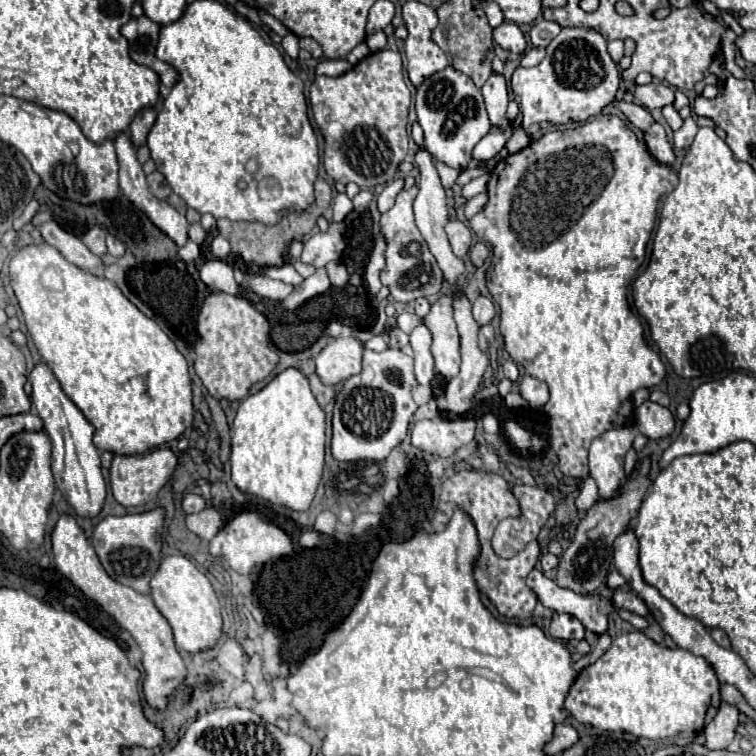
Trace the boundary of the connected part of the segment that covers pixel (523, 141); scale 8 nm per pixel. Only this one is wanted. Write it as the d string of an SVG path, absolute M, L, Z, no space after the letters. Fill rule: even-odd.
M517 129L517 131L513 133L513 137L509 139L509 143L507 143L507 151L513 155L513 153L525 149L527 145L529 145L529 135L527 135L523 129Z

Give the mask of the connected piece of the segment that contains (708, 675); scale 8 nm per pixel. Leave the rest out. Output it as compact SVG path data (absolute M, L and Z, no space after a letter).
M641 631L615 637L611 647L577 675L565 699L567 711L579 723L653 741L701 731L717 715L719 705L717 675L703 657L657 645Z

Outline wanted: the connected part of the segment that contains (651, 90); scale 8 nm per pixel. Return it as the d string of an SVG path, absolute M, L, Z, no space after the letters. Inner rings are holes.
M651 83L637 87L635 97L647 107L647 109L663 109L665 105L673 105L675 101L675 91L669 85L661 83Z

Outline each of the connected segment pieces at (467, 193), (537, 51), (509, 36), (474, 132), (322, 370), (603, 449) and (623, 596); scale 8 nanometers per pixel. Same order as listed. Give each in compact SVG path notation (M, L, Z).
M487 173L481 175L481 177L477 177L477 179L473 179L473 181L469 181L469 183L463 187L463 197L471 199L473 195L483 193L483 191L487 189L487 181L489 181L489 175L487 175Z
M533 47L521 57L521 67L535 67L537 63L543 61L543 57L545 57L545 49L543 47Z
M503 21L499 27L495 27L493 29L493 39L503 49L507 49L511 53L523 53L525 45L527 45L521 29L515 23L511 23L511 21Z
M447 67L417 87L417 121L425 131L425 147L427 151L441 163L463 171L473 159L475 145L489 133L491 123L485 111L485 103L481 91L473 85L473 81Z
M335 337L317 355L317 375L325 385L337 385L361 371L363 345L355 337Z
M627 425L621 429L609 429L593 439L589 447L589 475L597 481L603 499L617 495L619 485L625 479L623 459L637 433L639 429L635 425Z
M617 589L617 591L613 591L613 605L617 609L627 609L627 611L633 611L637 615L649 617L649 609L647 609L645 601L637 593L633 593L629 589Z

